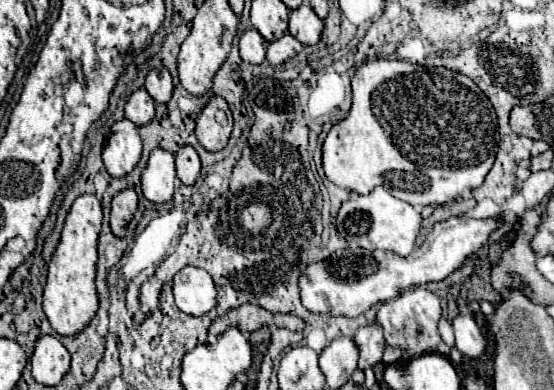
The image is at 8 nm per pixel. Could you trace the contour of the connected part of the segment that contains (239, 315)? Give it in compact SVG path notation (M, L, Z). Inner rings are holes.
M239 306L237 310L229 310L229 314L221 316L221 318L215 318L209 326L209 332L213 336L219 336L221 332L225 332L227 328L235 326L239 328L241 332L253 332L253 330L259 330L261 326L287 326L291 330L303 330L303 322L297 318L297 316L285 316L285 314L271 314L267 310L261 310L259 306Z

